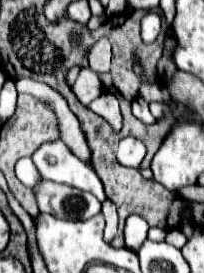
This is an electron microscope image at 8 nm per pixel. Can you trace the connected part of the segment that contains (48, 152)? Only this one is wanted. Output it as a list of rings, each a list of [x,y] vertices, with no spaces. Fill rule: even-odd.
[[[62,140],[46,142],[40,146],[40,154],[32,156],[36,168],[46,180],[66,184],[84,192],[92,192],[102,202],[102,180],[94,168],[78,160]]]

